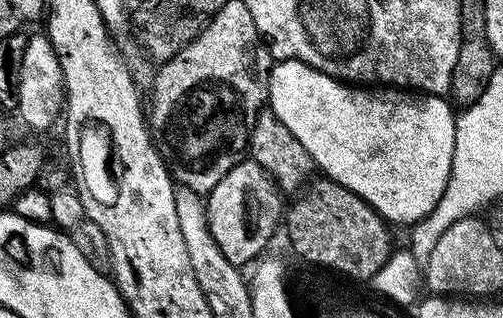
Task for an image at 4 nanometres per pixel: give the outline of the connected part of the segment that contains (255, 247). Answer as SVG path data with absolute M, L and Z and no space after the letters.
M252 160L237 162L235 168L231 168L231 172L227 172L227 176L223 176L223 180L219 180L219 184L209 191L207 207L210 232L231 264L245 268L249 261L248 266L262 253L260 250L268 244L273 229L276 226L278 229L283 218L280 192L273 175Z

